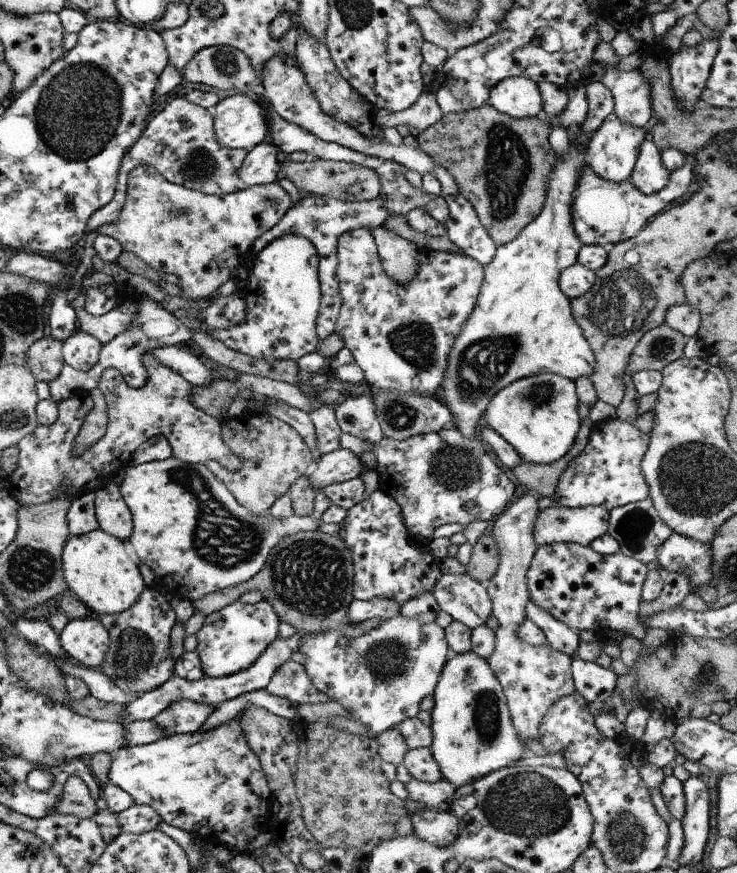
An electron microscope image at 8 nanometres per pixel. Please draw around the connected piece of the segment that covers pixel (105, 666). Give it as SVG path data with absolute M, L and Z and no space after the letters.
M146 587L130 608L118 614L95 614L110 635L110 646L99 669L122 692L141 695L162 686L175 672L171 655L171 630L176 613L170 602L152 587Z

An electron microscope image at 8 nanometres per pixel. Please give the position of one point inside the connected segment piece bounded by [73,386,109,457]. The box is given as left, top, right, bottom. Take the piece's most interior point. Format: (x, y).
(93, 428)

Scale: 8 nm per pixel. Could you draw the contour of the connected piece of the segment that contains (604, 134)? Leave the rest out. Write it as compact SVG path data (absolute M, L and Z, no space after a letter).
M612 115L606 117L602 124L589 138L586 148L585 162L599 177L607 181L619 183L631 178L641 144L645 141L645 129L635 127L632 123L621 121Z

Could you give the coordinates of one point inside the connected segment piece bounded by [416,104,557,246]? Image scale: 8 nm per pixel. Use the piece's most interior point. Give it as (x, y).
(502, 165)

